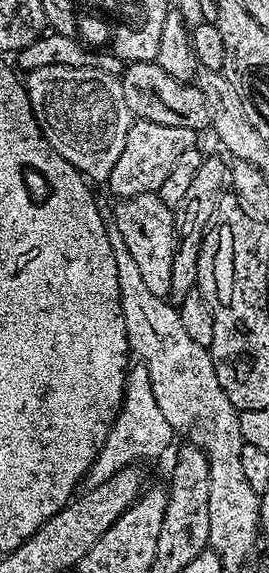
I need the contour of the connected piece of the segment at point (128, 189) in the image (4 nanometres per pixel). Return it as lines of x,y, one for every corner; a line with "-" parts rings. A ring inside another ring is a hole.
132,120
129,127
129,136
125,138
125,147
121,150
109,179
105,182
106,188
116,193
116,198
136,197
146,193
158,193
161,183
185,151
196,148
196,130
189,127
165,127
165,123
152,121

